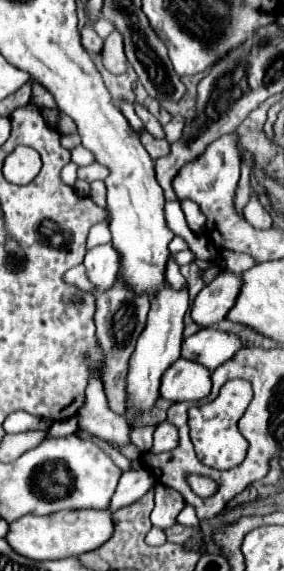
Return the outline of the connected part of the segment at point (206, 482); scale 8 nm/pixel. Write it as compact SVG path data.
M187 475L185 479L191 485L193 493L199 495L199 497L213 497L217 493L217 483L213 479L209 479L209 477L203 477L203 475Z

